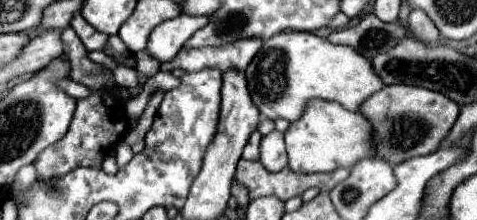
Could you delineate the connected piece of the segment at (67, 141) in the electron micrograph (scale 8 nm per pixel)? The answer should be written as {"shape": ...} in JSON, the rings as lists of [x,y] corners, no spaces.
{"shape":[[[71,26],[62,30],[62,43],[64,44],[64,54],[70,58],[70,80],[90,88],[90,96],[76,100],[76,112],[72,116],[66,136],[62,140],[58,140],[54,146],[44,148],[36,156],[36,160],[34,160],[36,174],[38,174],[36,180],[64,176],[74,168],[100,168],[104,162],[104,156],[108,156],[112,144],[116,144],[120,138],[124,138],[124,134],[128,130],[128,118],[124,116],[124,102],[120,102],[120,98],[114,94],[116,82],[114,82],[112,70],[92,62],[86,56],[86,48]]]}

